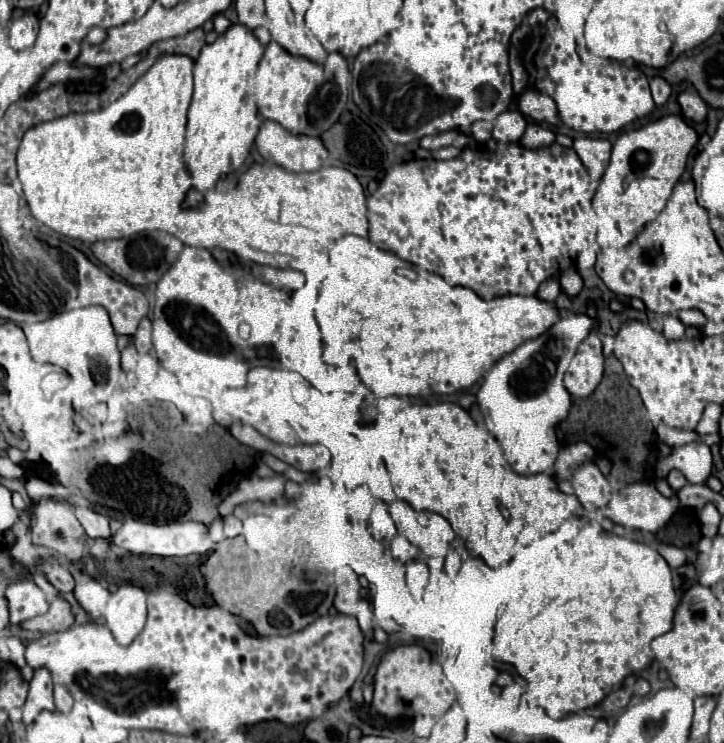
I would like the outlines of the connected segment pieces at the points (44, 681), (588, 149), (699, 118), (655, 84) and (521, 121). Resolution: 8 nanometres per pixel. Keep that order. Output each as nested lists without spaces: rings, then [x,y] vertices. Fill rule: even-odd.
[[[40,668],[34,672],[34,678],[30,682],[30,692],[28,692],[28,700],[22,708],[24,718],[22,722],[28,726],[32,724],[32,720],[36,720],[36,716],[42,710],[56,710],[54,700],[52,700],[52,680],[50,680],[50,672]]]
[[[578,138],[574,140],[574,152],[580,156],[592,180],[600,180],[610,160],[612,144],[606,138]]]
[[[682,92],[678,96],[678,102],[680,102],[682,112],[684,112],[684,116],[688,120],[692,120],[696,124],[704,122],[704,118],[706,118],[706,104],[704,104],[704,100],[700,96],[690,94],[690,92]]]
[[[652,78],[652,80],[650,80],[650,90],[652,90],[652,98],[654,98],[654,102],[656,102],[658,106],[662,106],[662,104],[668,100],[670,92],[672,92],[670,84],[668,84],[664,78]]]
[[[506,110],[506,112],[502,112],[496,118],[492,136],[498,142],[518,142],[520,136],[524,134],[526,126],[528,126],[528,120],[526,120],[526,116],[522,112],[518,112],[518,110]]]

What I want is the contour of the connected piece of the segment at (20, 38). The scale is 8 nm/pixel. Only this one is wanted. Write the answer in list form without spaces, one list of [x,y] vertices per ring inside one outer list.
[[[34,12],[22,16],[22,20],[14,20],[8,28],[8,44],[16,50],[30,48],[38,36],[38,18]]]

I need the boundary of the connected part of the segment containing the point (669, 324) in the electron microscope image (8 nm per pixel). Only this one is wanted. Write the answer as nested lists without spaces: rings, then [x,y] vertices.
[[[668,316],[666,318],[666,326],[664,326],[664,336],[670,338],[670,340],[678,340],[678,338],[684,338],[684,332],[686,332],[686,326],[674,318],[674,316]]]

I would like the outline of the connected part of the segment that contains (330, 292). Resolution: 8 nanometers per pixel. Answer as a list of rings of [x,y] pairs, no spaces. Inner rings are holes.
[[[346,234],[336,242],[328,244],[329,267],[324,270],[324,280],[318,286],[318,298],[314,304],[314,318],[316,324],[322,332],[322,354],[324,354],[324,362],[330,366],[350,366],[356,370],[356,374],[360,376],[360,382],[374,394],[374,396],[432,396],[432,394],[452,394],[456,390],[464,390],[470,388],[474,382],[478,382],[488,368],[492,368],[492,364],[496,364],[502,356],[506,356],[508,352],[516,350],[522,342],[538,338],[540,334],[544,334],[554,322],[560,320],[560,312],[556,310],[554,304],[550,302],[542,302],[536,296],[500,296],[494,300],[482,300],[478,298],[470,288],[462,288],[462,286],[450,286],[448,282],[444,282],[440,276],[426,272],[422,268],[418,268],[418,276],[416,280],[408,280],[400,274],[396,274],[396,268],[404,268],[410,266],[408,262],[400,260],[396,254],[380,250],[378,246],[374,246],[368,238],[362,236],[354,236],[354,234]]]

